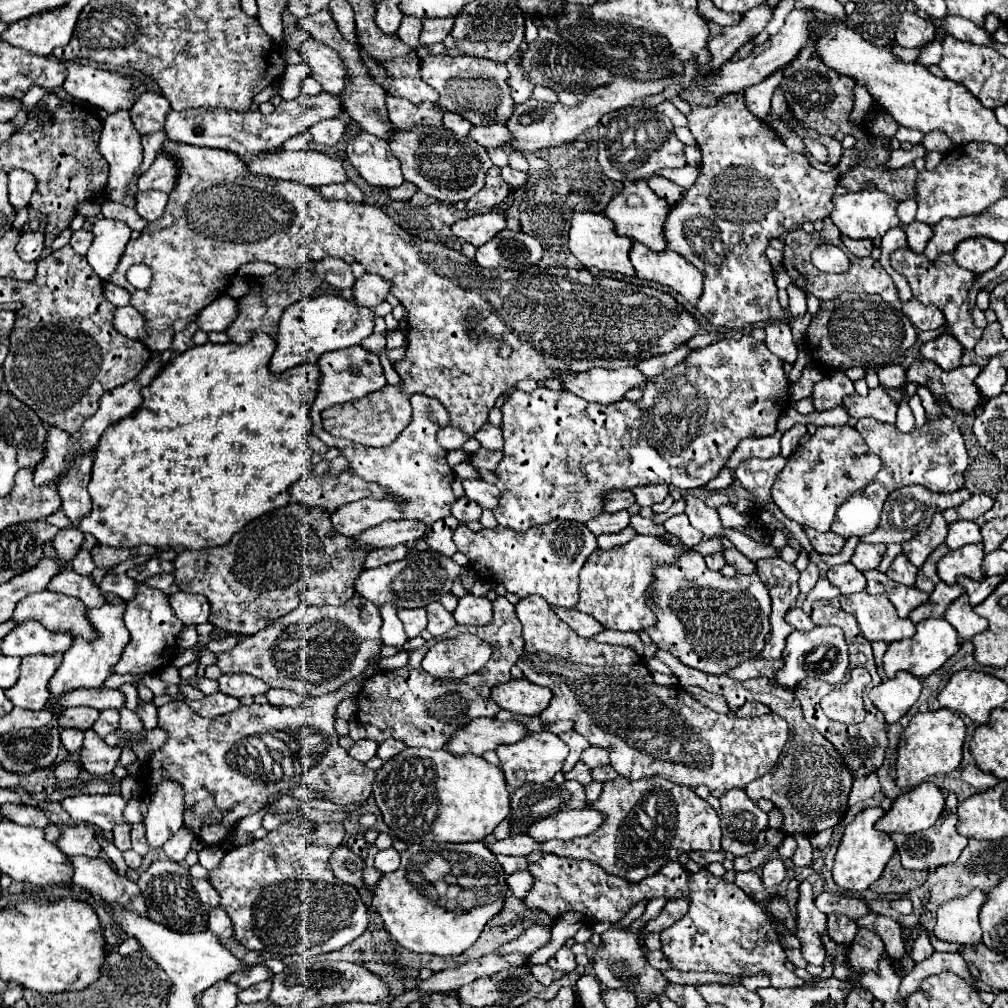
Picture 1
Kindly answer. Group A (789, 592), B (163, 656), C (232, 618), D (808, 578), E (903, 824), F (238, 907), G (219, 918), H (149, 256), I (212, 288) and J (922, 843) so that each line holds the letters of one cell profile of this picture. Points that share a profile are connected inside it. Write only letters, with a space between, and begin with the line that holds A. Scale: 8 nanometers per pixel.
A
B
C
D
E
F
G
H I
J

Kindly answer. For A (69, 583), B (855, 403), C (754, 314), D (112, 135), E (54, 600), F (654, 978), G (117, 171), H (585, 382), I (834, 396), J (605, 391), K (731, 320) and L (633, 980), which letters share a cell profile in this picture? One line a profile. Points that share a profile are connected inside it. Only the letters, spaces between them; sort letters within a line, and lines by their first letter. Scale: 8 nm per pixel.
A
B
C K
D G
E
F L
H J
I

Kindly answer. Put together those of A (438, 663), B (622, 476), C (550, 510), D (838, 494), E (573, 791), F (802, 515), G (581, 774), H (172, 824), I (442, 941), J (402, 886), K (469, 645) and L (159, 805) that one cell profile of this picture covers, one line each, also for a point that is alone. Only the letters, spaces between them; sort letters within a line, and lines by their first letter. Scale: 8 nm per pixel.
A K
B C
D F
E
G
H L
I J

